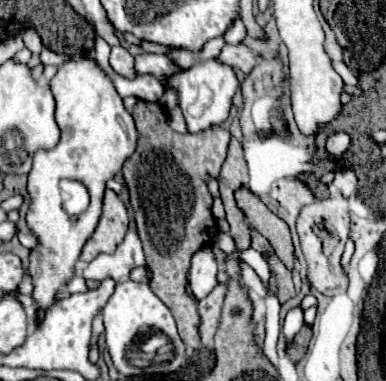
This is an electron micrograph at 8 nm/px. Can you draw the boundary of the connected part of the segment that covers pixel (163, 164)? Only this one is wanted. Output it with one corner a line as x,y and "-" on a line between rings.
138,100
132,118
138,130
138,146
124,162
122,172
128,180
132,208
146,252
150,288
170,308
186,346
200,348
200,316
196,300
186,292
188,268
192,254
210,246
218,236
218,226
212,214
214,198
208,192
208,180
220,174
232,134
228,130
218,130
216,136
178,136
168,126
168,116
160,102

